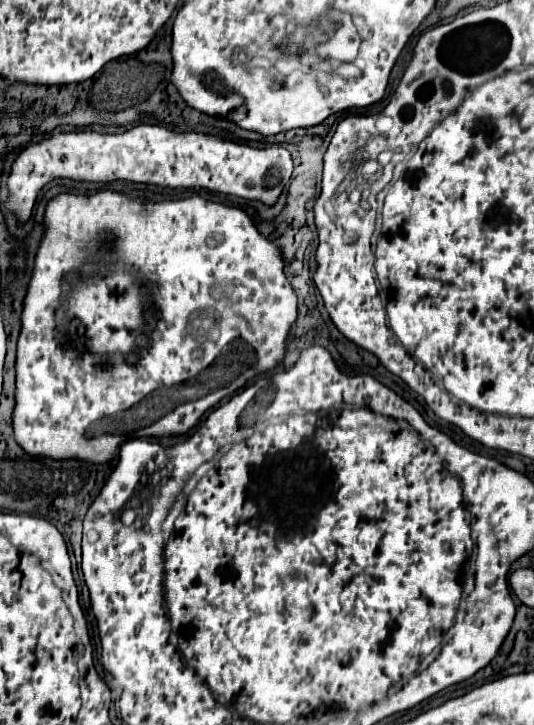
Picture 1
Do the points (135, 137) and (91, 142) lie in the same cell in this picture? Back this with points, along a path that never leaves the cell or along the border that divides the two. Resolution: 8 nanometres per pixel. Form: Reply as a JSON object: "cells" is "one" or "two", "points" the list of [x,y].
{"cells":"one","points":[[130,141],[104,150]]}

